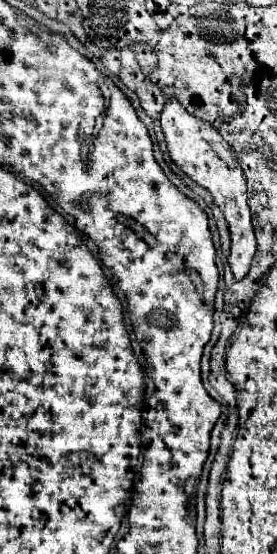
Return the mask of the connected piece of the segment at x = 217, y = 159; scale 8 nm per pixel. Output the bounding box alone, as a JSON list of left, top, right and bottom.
[160,100,256,280]

